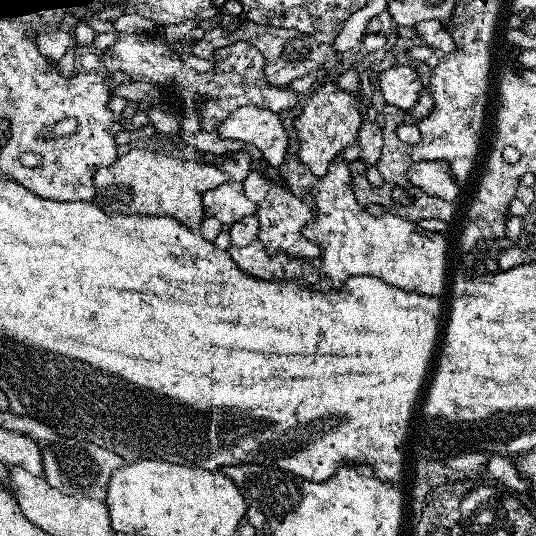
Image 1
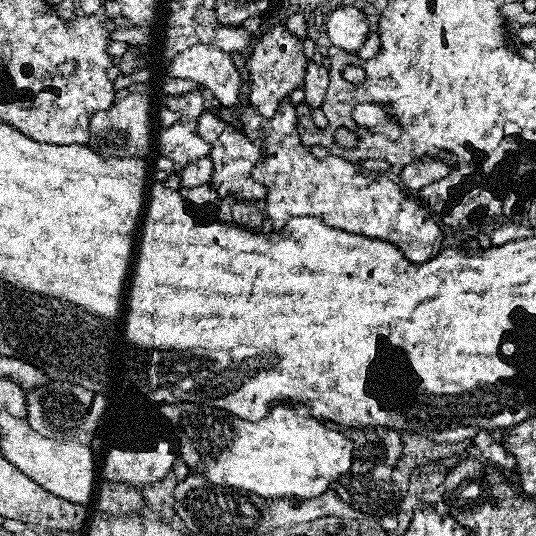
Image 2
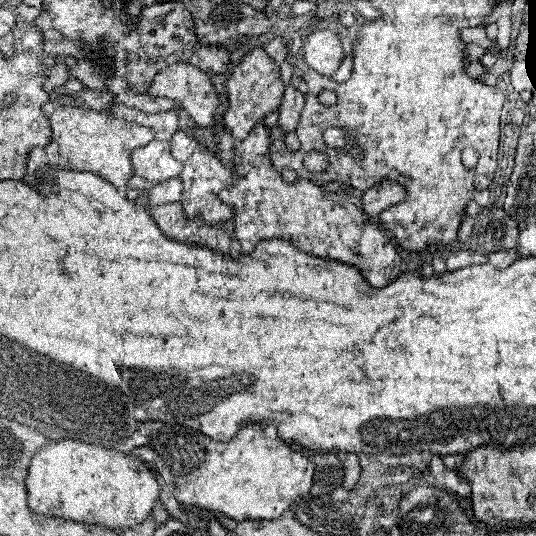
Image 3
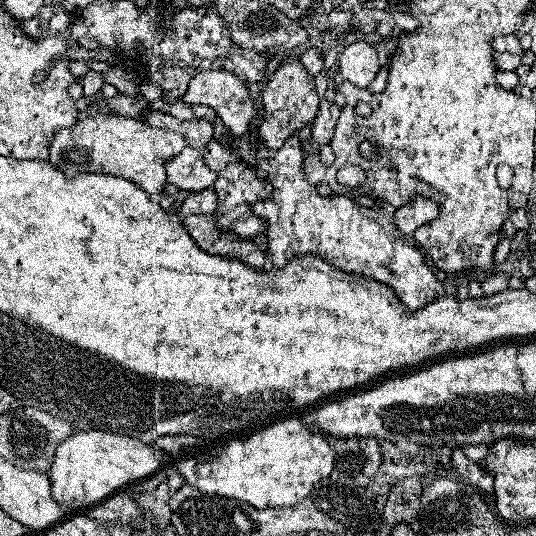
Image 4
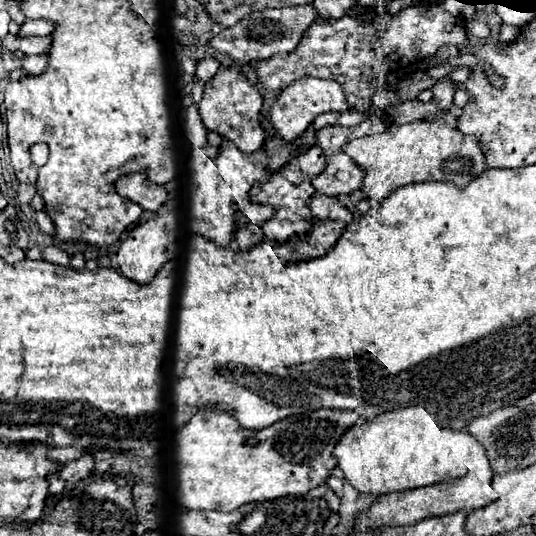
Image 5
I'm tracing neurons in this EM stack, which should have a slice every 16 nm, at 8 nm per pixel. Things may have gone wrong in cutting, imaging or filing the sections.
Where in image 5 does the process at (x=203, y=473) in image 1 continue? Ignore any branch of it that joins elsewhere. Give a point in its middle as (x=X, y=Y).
(x=415, y=446)

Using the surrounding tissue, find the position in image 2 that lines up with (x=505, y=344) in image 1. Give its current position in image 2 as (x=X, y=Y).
(x=490, y=318)

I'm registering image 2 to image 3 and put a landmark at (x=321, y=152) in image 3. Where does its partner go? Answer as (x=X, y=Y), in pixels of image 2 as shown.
(x=352, y=129)

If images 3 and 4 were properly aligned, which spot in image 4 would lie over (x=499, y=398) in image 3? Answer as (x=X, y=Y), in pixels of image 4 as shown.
(x=521, y=388)

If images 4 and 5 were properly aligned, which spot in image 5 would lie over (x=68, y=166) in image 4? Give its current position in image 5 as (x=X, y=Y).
(x=463, y=174)

